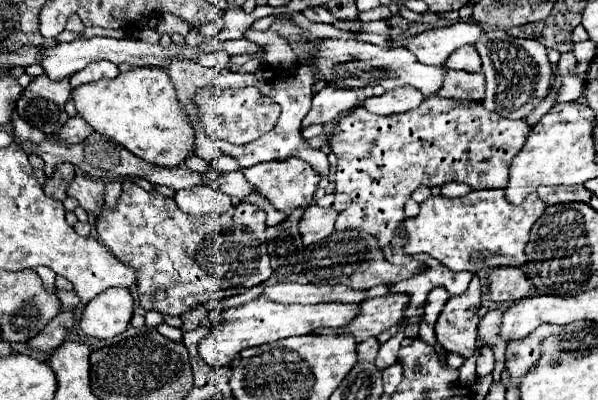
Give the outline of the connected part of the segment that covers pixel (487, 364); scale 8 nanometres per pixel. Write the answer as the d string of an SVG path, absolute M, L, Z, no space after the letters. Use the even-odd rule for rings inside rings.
M488 345L481 348L481 354L476 362L476 376L478 379L492 373L495 365L493 351Z

